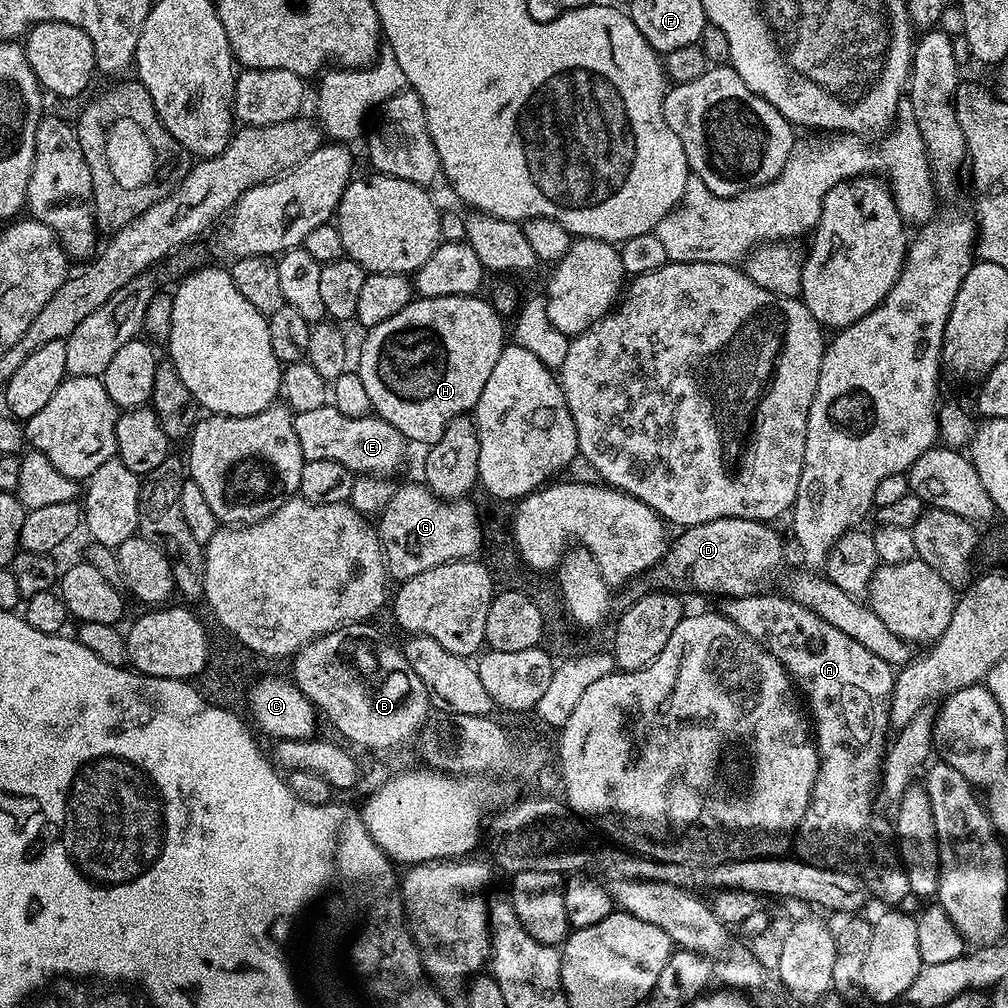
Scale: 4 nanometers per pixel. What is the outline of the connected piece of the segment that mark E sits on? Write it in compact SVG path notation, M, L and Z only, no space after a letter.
M325 406L305 413L295 413L294 434L298 434L298 446L302 448L305 460L333 460L342 462L354 474L388 474L391 468L396 468L404 460L404 447L406 441L404 435L390 422L386 422L381 416L369 414L362 418L346 418L339 410L331 406Z

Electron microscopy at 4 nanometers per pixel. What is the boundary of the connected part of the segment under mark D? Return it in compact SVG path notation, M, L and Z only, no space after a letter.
M714 518L714 522L702 522L701 524L694 524L683 529L684 532L680 537L671 541L670 547L664 554L663 560L658 561L654 567L648 569L647 579L652 579L657 589L660 590L680 590L676 588L684 588L689 584L692 588L697 588L700 592L721 592L721 597L731 598L733 596L755 596L757 594L764 594L769 591L768 586L780 571L784 568L784 540L775 532L771 523L762 520L751 520L750 518Z

